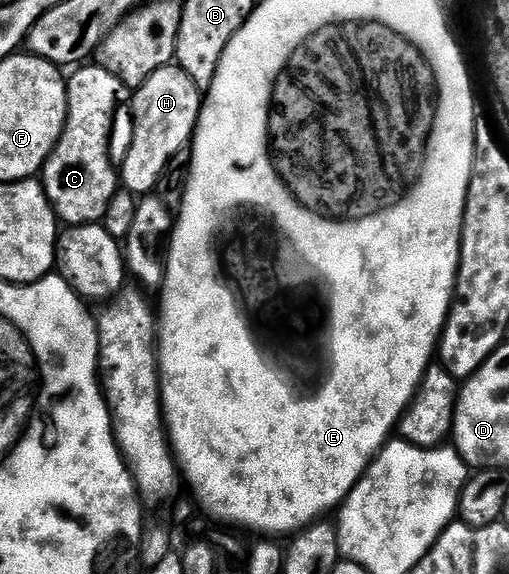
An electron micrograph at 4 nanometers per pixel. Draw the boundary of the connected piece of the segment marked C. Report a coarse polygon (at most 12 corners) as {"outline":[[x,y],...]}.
{"outline":[[98,63],[68,82],[42,170],[61,222],[103,222],[118,191],[112,124],[124,84]]}

